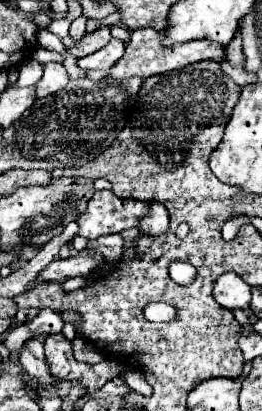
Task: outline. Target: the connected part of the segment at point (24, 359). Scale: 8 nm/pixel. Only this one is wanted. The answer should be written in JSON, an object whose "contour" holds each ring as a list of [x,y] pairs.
{"contour":[[[23,344],[23,348],[19,350],[19,362],[21,362],[21,366],[23,366],[23,370],[29,374],[29,376],[33,376],[35,380],[39,380],[39,382],[51,382],[51,374],[49,374],[49,366],[43,362],[43,360],[37,360],[33,354],[31,354],[31,350],[27,348],[27,344]]]}

